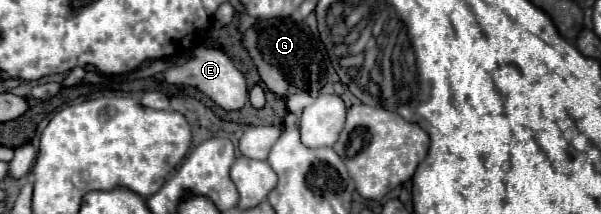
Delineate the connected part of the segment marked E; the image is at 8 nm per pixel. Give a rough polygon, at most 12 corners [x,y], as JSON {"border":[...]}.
{"border":[[194,48],[164,72],[190,84],[220,108],[248,100],[244,74],[216,48]]}

